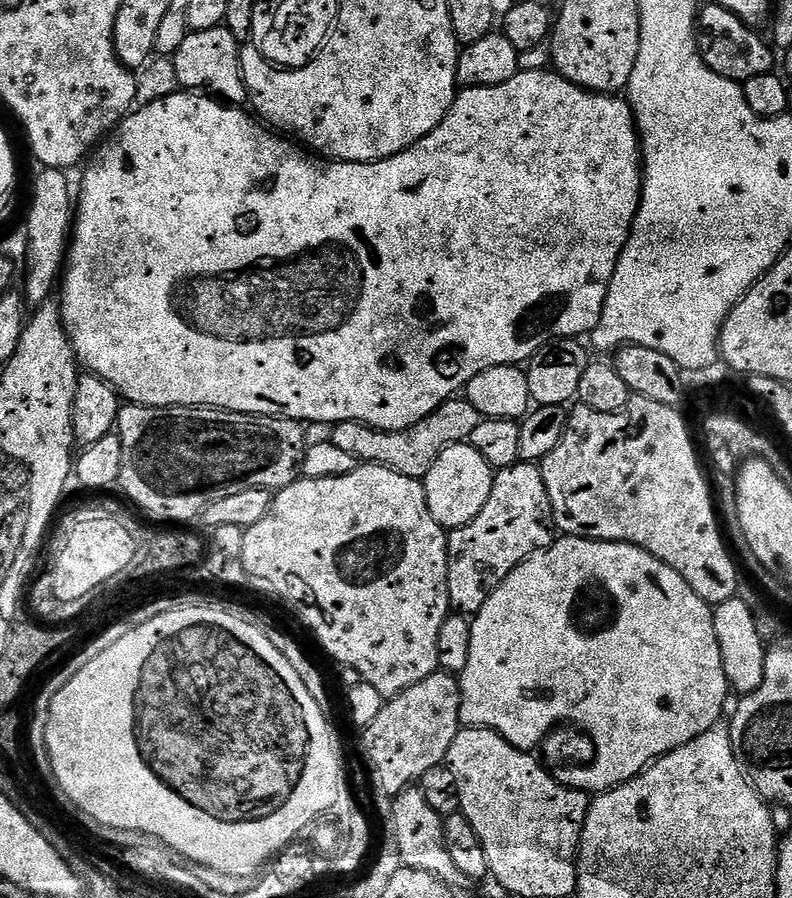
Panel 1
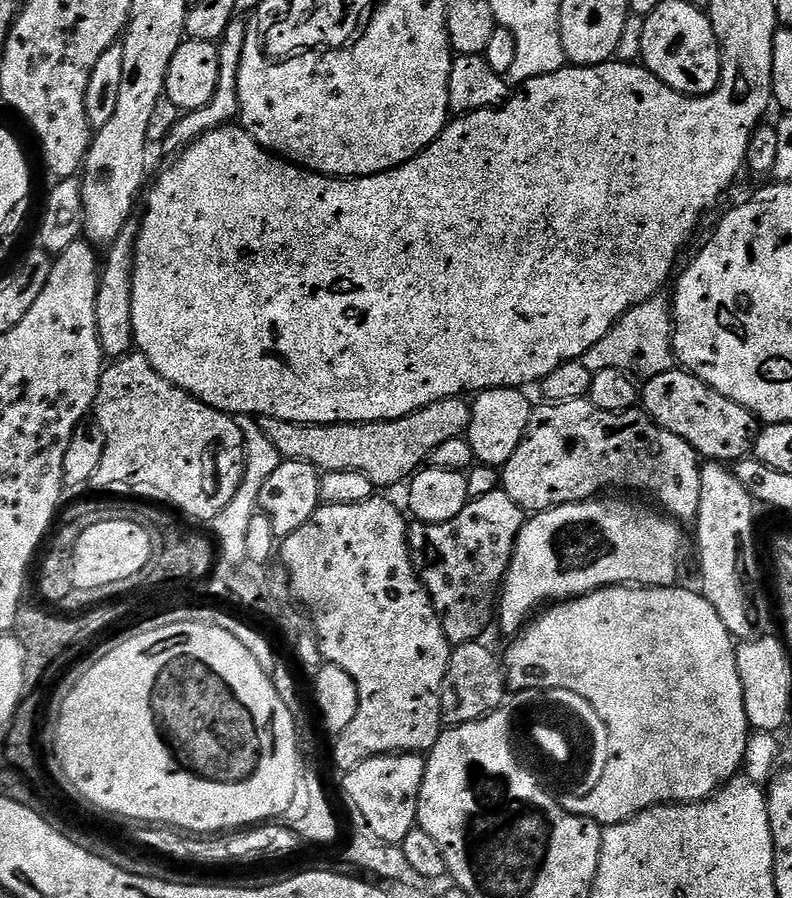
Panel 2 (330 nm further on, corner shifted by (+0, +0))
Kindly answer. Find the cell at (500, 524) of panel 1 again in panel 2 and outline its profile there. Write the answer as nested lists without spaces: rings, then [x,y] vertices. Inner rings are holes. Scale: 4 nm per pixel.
[[[497,490],[490,494],[482,494],[476,499],[469,499],[467,506],[462,510],[462,514],[458,514],[458,518],[450,518],[450,522],[442,522],[441,524],[422,524],[413,523],[408,530],[408,549],[412,552],[412,564],[416,568],[416,574],[424,584],[424,589],[430,594],[434,610],[438,614],[438,618],[442,622],[442,630],[446,634],[448,643],[455,646],[457,644],[471,644],[479,641],[480,636],[488,628],[488,623],[493,623],[494,617],[498,612],[498,601],[500,599],[500,589],[504,586],[504,575],[508,573],[508,568],[512,565],[512,555],[516,549],[516,540],[520,536],[520,532],[524,529],[524,521],[526,514],[514,502],[514,498],[510,498],[503,490]]]

